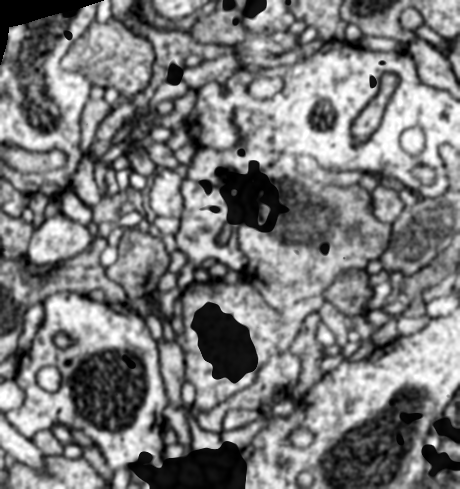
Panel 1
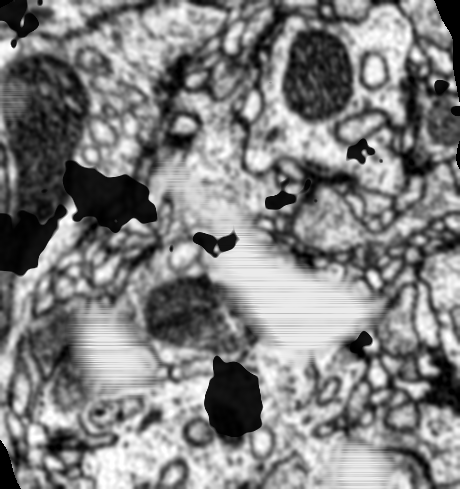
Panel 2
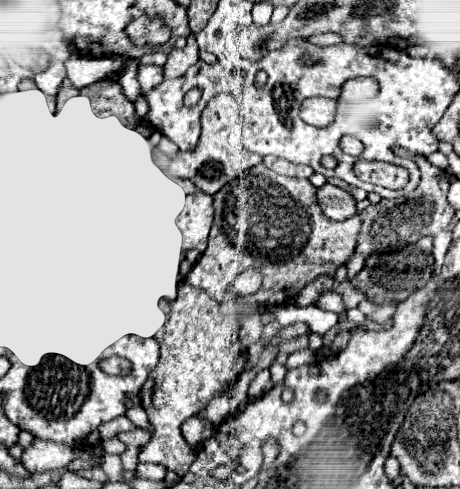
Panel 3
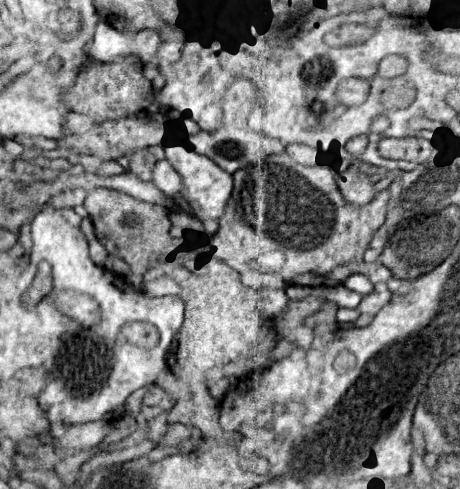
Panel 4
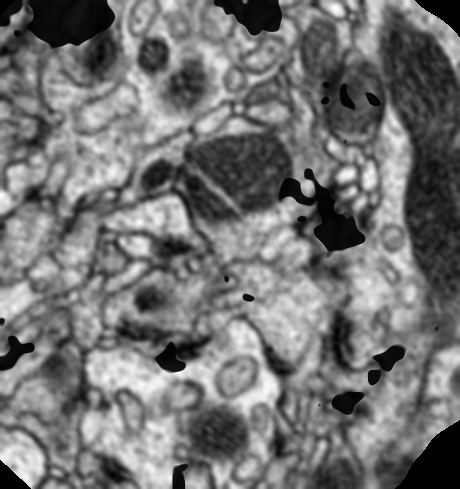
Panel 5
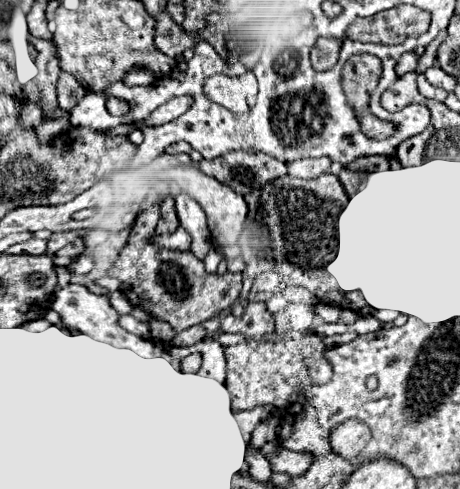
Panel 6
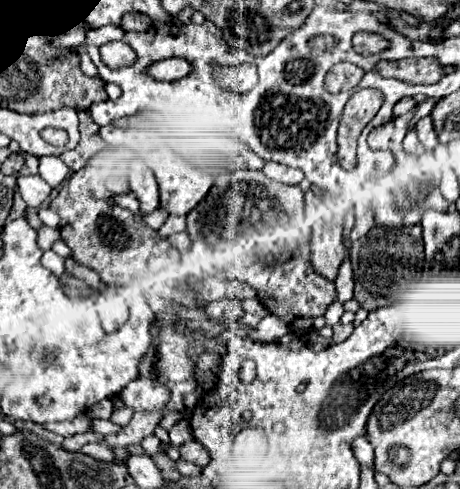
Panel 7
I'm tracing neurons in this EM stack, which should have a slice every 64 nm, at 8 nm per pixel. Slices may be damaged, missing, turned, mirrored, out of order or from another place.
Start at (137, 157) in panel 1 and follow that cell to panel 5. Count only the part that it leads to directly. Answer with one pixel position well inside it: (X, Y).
(116, 261)

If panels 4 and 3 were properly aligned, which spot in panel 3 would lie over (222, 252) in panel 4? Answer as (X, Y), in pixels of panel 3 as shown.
(200, 280)

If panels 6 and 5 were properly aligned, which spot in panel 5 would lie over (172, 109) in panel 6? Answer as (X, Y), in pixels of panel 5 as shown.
(63, 164)

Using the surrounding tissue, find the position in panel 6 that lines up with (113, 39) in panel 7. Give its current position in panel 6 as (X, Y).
(119, 94)

